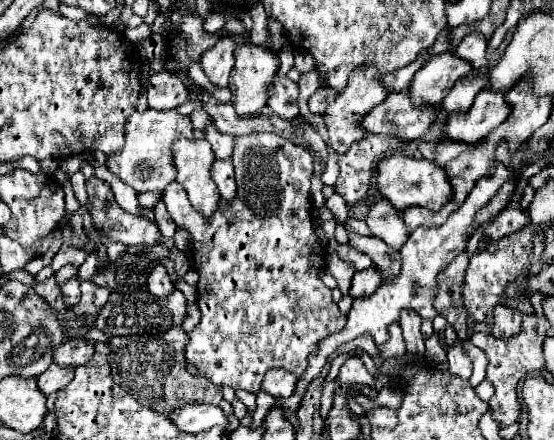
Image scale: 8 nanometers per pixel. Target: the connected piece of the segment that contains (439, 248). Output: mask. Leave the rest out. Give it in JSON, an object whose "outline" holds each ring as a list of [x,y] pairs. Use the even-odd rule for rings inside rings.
{"outline":[[[498,162],[496,166],[496,172],[484,180],[478,180],[476,186],[472,188],[472,192],[468,194],[466,202],[454,212],[450,214],[450,218],[438,228],[438,230],[414,230],[414,234],[410,234],[408,242],[400,248],[400,256],[402,256],[402,270],[400,270],[400,276],[394,278],[394,280],[388,280],[384,282],[370,298],[360,298],[360,300],[354,300],[352,304],[352,310],[348,314],[348,322],[346,326],[338,332],[338,334],[330,334],[330,338],[324,338],[320,344],[318,344],[318,350],[314,354],[314,358],[310,358],[310,366],[306,370],[306,374],[302,376],[302,380],[297,382],[294,394],[292,398],[278,398],[276,402],[282,404],[282,412],[288,416],[290,412],[296,412],[298,408],[298,402],[301,402],[306,386],[320,374],[322,366],[326,364],[326,358],[336,352],[342,344],[354,340],[356,336],[360,334],[372,334],[376,344],[382,344],[386,342],[388,338],[388,326],[392,322],[398,322],[400,318],[400,310],[404,308],[412,308],[416,310],[422,318],[434,318],[434,286],[436,286],[436,276],[460,254],[466,250],[466,244],[468,244],[468,230],[472,228],[472,222],[474,222],[474,216],[480,208],[484,208],[490,198],[500,190],[500,186],[510,180],[514,174],[510,174],[510,170],[506,170],[504,164]]]}

